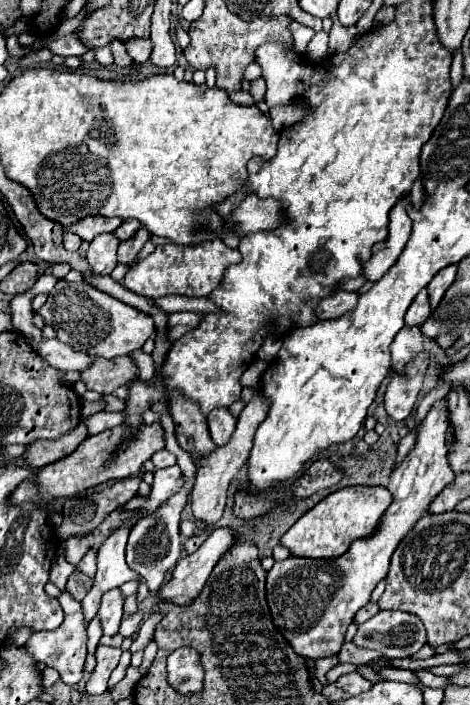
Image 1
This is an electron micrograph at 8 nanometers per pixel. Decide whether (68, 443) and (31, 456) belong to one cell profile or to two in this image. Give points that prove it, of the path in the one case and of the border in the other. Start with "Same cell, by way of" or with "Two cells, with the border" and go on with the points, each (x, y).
Same cell, by way of (49, 454)

